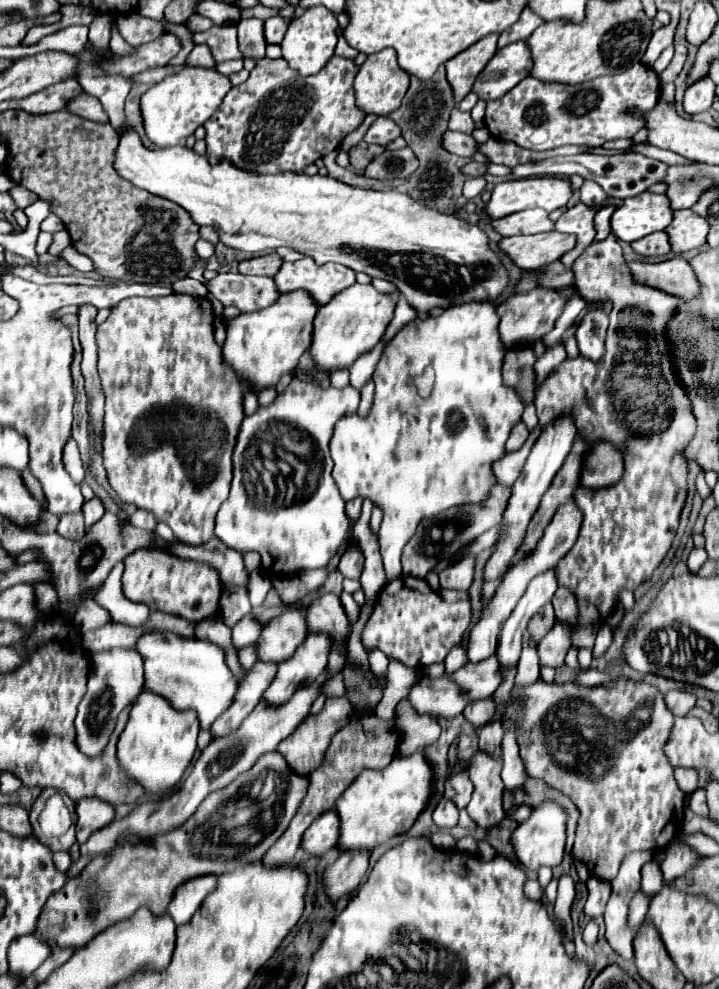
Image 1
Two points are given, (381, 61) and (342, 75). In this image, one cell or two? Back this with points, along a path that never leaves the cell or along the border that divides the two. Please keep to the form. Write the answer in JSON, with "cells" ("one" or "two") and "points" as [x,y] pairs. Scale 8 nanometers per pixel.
{"cells":"two","points":[[360,66],[358,75],[353,79],[353,87],[357,105],[362,107],[362,110],[365,110],[367,115]]}

